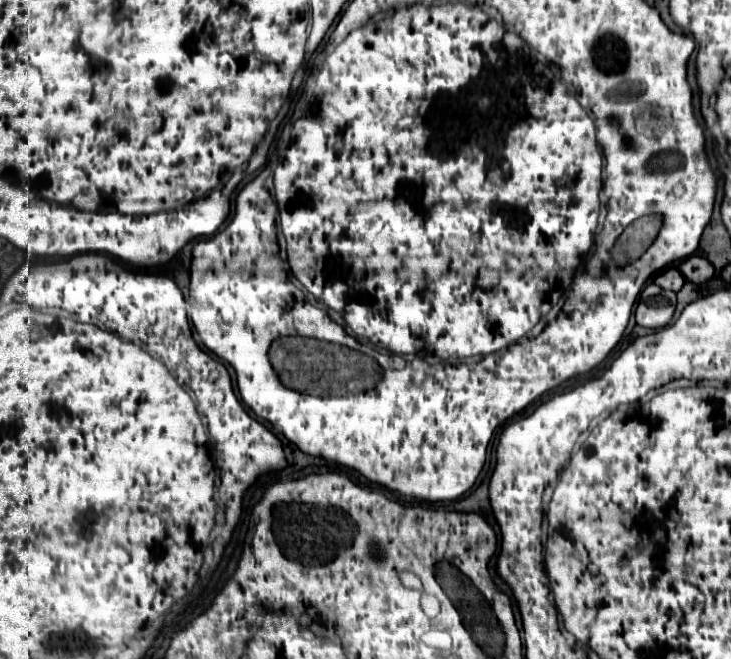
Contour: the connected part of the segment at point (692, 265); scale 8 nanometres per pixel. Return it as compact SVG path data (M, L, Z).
M691 255L691 257L683 259L683 261L679 263L679 271L681 271L681 273L685 275L685 279L691 281L691 283L705 283L705 281L709 281L709 279L713 277L713 273L715 273L711 261L707 261L707 259L701 257L701 255Z

